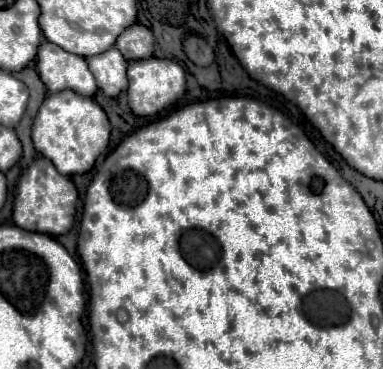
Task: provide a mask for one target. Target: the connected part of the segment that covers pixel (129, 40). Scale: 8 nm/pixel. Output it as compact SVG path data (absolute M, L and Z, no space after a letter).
M134 24L124 30L124 34L120 34L120 38L116 40L116 48L128 62L144 60L154 54L154 36L146 26Z

